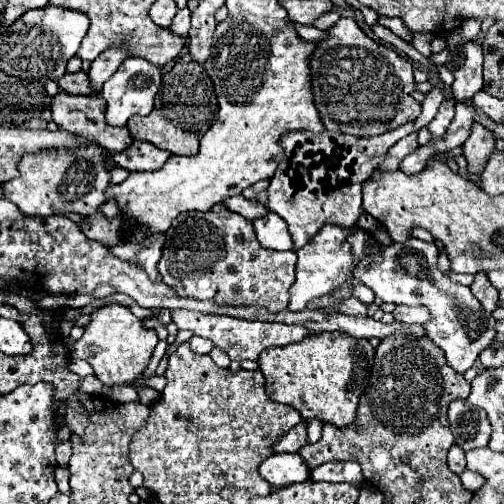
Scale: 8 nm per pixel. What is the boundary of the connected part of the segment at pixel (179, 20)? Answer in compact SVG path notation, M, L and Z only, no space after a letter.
M188 8L178 10L170 30L172 30L172 34L176 34L180 38L188 38L188 30L190 30L190 10Z

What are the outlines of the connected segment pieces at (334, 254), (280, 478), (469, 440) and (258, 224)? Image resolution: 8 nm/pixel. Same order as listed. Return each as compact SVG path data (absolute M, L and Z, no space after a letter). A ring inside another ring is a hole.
M324 224L324 230L320 230L316 236L312 236L310 242L296 252L298 254L296 282L290 288L288 310L304 310L312 298L324 296L324 294L344 286L344 282L348 280L348 274L352 274L354 266L358 264L358 258L352 254L352 246L348 244L350 234L352 234L352 228Z
M278 452L262 462L260 476L268 480L274 488L282 488L288 484L310 480L310 468L298 452L294 454Z
M454 400L448 410L448 420L456 444L464 450L488 446L492 426L484 410L472 406L468 400Z
M270 212L264 218L254 220L254 230L258 236L258 242L268 250L294 250L294 242L290 238L286 222Z

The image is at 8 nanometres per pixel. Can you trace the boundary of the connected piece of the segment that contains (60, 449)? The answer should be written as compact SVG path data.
M62 442L62 444L56 446L56 462L58 462L60 466L68 466L70 454L72 454L72 446L70 446L70 442Z

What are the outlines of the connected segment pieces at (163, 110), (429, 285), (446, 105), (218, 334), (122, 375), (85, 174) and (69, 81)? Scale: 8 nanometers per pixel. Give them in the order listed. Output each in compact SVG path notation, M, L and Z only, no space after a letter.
M178 62L170 72L164 74L160 94L156 96L156 106L146 118L130 118L128 130L134 138L144 138L154 146L168 150L170 154L196 156L198 142L206 130L218 118L218 102L214 94L212 80L198 62Z
M370 232L368 244L376 246L382 254L380 262L370 262L366 258L354 270L354 278L368 286L376 296L390 304L408 304L408 306L426 306L430 310L430 320L424 324L428 338L446 352L448 366L456 372L466 372L482 350L490 346L496 334L496 320L488 314L480 302L472 296L468 286L452 282L446 274L438 270L438 246L434 242L424 242L418 238L408 238L404 244L382 246Z
M446 98L446 100L440 104L438 114L436 114L434 120L428 124L432 136L442 136L442 134L446 132L448 124L450 124L452 118L454 118L454 104L456 104L454 98Z
M174 310L172 322L178 326L178 330L192 330L194 334L202 338L210 338L220 350L224 350L232 360L258 360L260 352L272 346L288 346L292 342L300 342L308 336L308 330L304 326L284 326L284 324L270 324L270 322L244 322L240 318L228 318L228 316L208 316L192 310Z
M110 302L92 314L84 336L72 346L72 358L86 360L106 386L132 384L146 370L156 342L156 330L144 328L142 320L138 320L128 306Z
M78 136L76 150L70 148L48 148L40 152L28 152L18 164L20 176L2 184L4 198L12 200L22 214L28 216L50 216L56 212L76 212L90 216L102 206L104 190L110 184L110 172L104 168L106 150L94 140Z
M80 70L76 74L64 74L64 78L58 80L58 86L60 86L60 90L64 90L68 94L84 94L84 96L94 94L90 78L84 70Z

